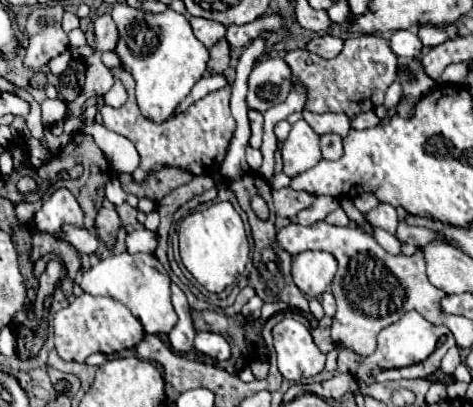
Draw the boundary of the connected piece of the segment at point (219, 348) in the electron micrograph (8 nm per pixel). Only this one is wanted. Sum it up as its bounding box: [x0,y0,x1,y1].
[194,331,230,361]

